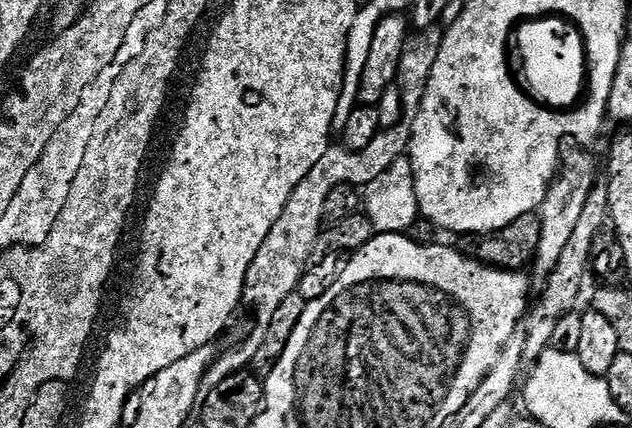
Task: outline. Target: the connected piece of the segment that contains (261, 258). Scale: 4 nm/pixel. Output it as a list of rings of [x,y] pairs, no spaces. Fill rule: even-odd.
[[[440,26],[428,27],[425,31],[410,34],[405,43],[395,80],[396,90],[401,90],[401,107],[405,110],[405,120],[394,127],[386,126],[378,131],[375,141],[371,141],[367,149],[348,151],[344,145],[330,146],[329,151],[323,153],[323,157],[319,157],[315,169],[311,169],[311,173],[307,173],[307,177],[303,177],[299,185],[295,185],[295,193],[291,193],[283,213],[279,213],[279,221],[271,225],[267,241],[259,245],[259,253],[255,253],[251,269],[247,269],[243,299],[246,304],[250,303],[257,310],[259,328],[266,329],[271,325],[272,314],[283,299],[301,287],[301,278],[304,277],[305,271],[307,272],[311,249],[323,230],[327,193],[331,193],[335,185],[344,183],[364,189],[375,177],[387,172],[395,161],[407,155],[413,136],[413,122],[423,105],[423,93],[427,93],[427,81],[431,77],[431,69],[435,69],[435,57],[439,57],[442,34]]]

